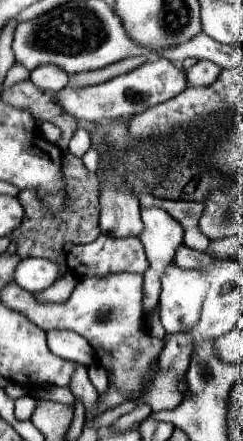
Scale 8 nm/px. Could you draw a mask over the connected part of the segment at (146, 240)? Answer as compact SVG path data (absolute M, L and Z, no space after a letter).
M143 209L141 219L145 229L141 233L141 243L145 247L149 269L145 271L145 313L159 301L161 275L175 261L175 253L183 243L183 227L163 209Z

